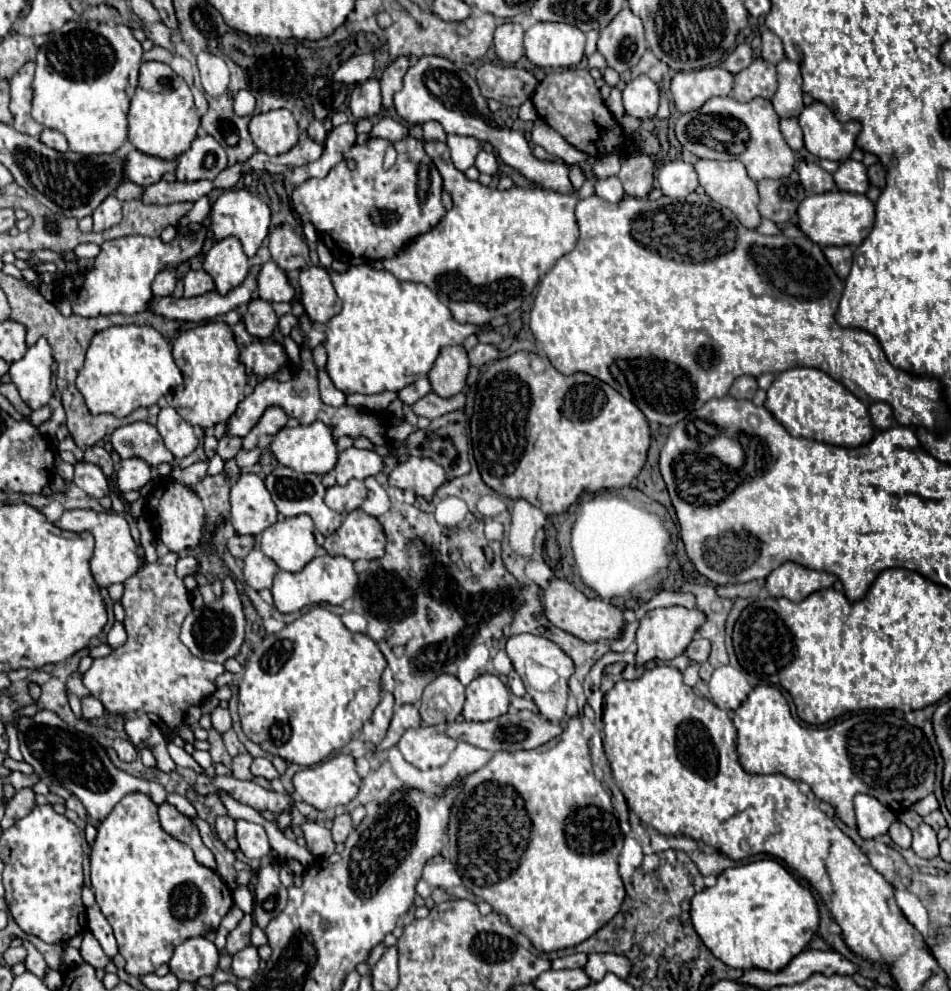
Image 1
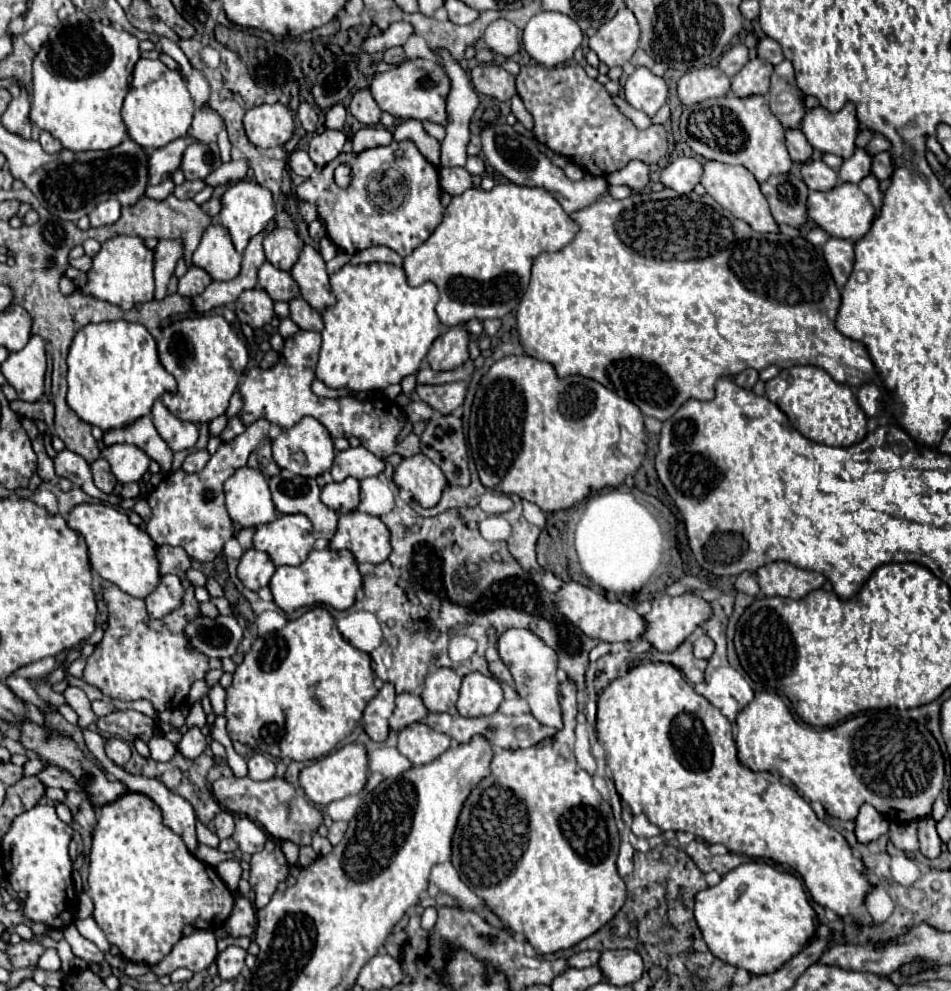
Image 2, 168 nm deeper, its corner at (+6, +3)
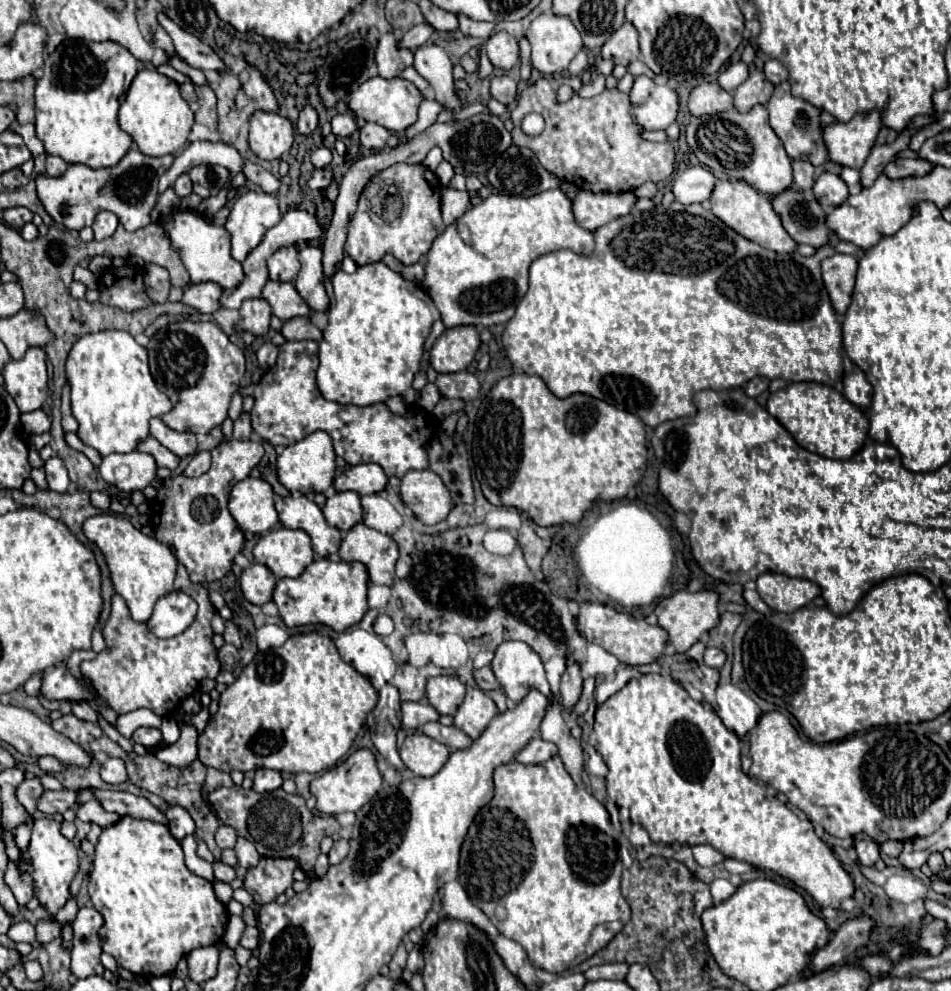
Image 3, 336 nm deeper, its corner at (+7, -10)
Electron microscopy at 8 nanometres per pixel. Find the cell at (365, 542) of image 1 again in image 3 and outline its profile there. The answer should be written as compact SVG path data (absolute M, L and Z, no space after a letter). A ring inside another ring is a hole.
M355 524L341 542L339 556L343 562L363 562L373 584L393 584L395 562L399 558L397 544L391 536L381 534L369 526Z

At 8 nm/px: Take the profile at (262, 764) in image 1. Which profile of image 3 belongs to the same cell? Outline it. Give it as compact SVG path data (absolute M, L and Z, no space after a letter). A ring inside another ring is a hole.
M259 768L255 772L255 778L253 778L253 790L255 792L273 792L281 786L283 778L277 770L269 770L269 768Z

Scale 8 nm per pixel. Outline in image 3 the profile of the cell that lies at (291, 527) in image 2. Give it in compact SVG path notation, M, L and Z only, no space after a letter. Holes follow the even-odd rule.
M289 528L263 534L253 548L253 556L277 578L297 578L315 560L309 534Z

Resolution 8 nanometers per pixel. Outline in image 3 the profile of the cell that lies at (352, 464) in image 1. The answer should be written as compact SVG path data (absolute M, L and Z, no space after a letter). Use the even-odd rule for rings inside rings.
M379 464L347 466L333 482L335 490L353 490L361 496L381 492L387 486L387 476Z

